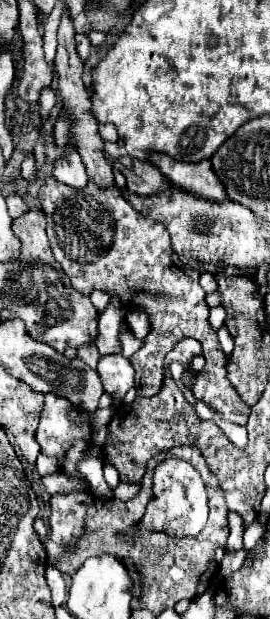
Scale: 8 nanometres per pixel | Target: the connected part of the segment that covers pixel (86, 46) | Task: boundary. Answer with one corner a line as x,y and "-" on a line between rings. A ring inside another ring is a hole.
80,33
76,35
76,49
83,63
90,55
91,47
92,45
87,34

